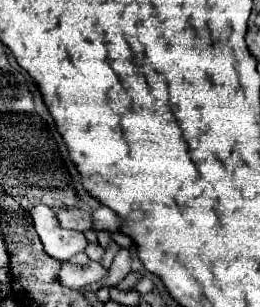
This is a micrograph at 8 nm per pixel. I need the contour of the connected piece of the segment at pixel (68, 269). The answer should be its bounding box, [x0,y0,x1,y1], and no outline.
[59,261,109,289]

